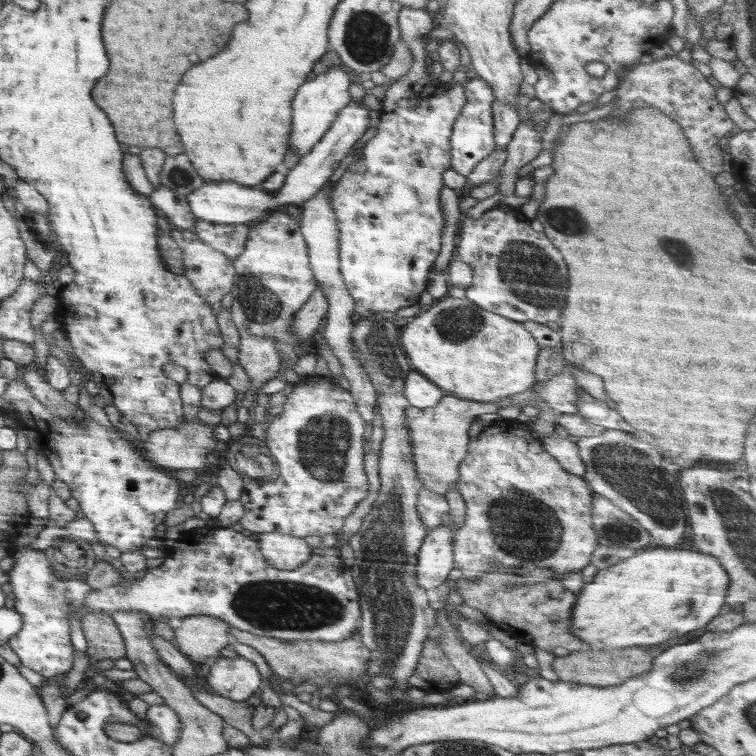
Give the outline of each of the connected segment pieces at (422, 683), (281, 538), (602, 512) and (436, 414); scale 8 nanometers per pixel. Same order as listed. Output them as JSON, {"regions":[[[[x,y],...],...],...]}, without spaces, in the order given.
{"regions":[[[[436,637],[424,640],[422,654],[414,668],[414,674],[408,678],[410,686],[416,686],[430,692],[442,693],[452,689],[461,682],[460,674],[448,660],[442,644]]],[[[263,532],[255,535],[262,556],[278,569],[296,569],[306,563],[311,547],[303,538],[280,532]]],[[[594,494],[591,511],[598,545],[622,546],[638,551],[652,542],[648,531],[606,496]]],[[[446,394],[436,406],[430,408],[410,408],[404,410],[406,425],[410,431],[414,467],[422,488],[446,496],[448,489],[458,489],[458,465],[465,459],[471,437],[468,435],[471,422],[481,414],[494,414],[500,406],[497,402],[483,403],[461,399]]]]}

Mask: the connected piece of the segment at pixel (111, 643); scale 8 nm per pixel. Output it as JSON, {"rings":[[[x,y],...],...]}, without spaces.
{"rings":[[[94,612],[84,615],[81,628],[87,640],[90,664],[95,664],[104,658],[117,660],[126,656],[124,638],[116,622],[108,614]]]}

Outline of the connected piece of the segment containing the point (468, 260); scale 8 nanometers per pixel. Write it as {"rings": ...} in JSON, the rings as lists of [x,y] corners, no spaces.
{"rings":[[[491,208],[478,219],[463,218],[457,232],[456,247],[453,259],[465,262],[473,270],[470,287],[465,289],[466,298],[493,314],[504,316],[509,320],[524,323],[532,320],[534,323],[547,325],[549,322],[559,322],[561,312],[566,306],[568,294],[568,270],[560,251],[552,246],[552,242],[542,233],[530,227],[530,220],[520,209]]]}

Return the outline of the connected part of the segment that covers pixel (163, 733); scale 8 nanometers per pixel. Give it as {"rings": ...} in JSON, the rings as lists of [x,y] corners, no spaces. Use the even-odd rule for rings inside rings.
{"rings":[[[166,704],[149,706],[146,712],[146,722],[150,723],[150,730],[146,732],[146,735],[152,735],[170,746],[174,746],[174,743],[178,741],[178,731],[182,726],[180,726],[176,712],[170,706]]]}

